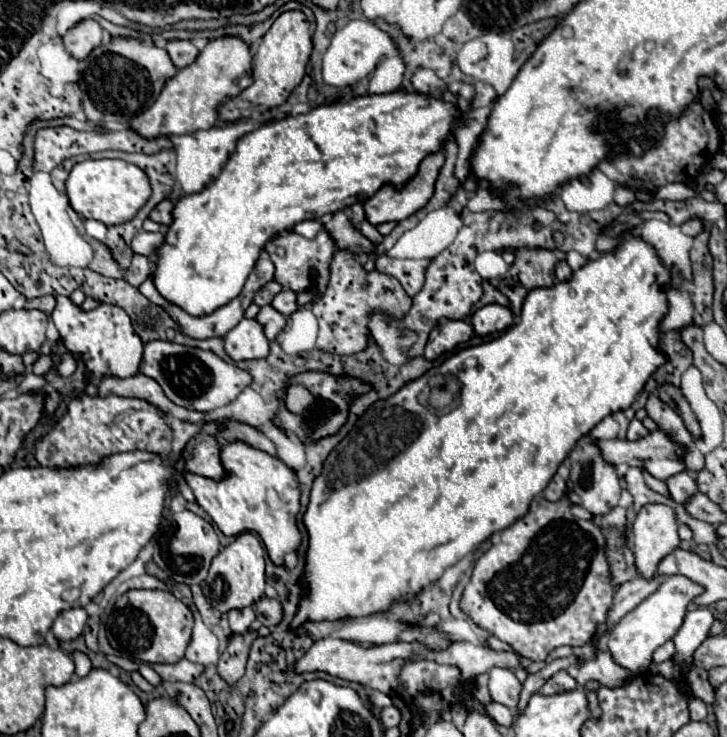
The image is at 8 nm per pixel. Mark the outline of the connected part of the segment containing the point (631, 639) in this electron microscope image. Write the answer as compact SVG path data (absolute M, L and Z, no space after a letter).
M671 575L667 577L661 587L649 595L645 601L641 601L633 611L629 611L611 631L609 631L609 651L613 659L633 673L643 673L651 667L651 655L657 647L661 647L665 641L673 639L673 635L679 631L687 605L693 601L693 597L701 595L705 589L691 581L685 575Z

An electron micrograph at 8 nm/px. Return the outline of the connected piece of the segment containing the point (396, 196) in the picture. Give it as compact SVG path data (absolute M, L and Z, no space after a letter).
M443 151L431 153L421 161L419 171L415 173L415 177L411 177L401 189L397 189L395 185L385 183L373 197L369 197L365 201L365 217L367 217L367 221L373 223L373 225L381 225L381 223L387 223L387 221L403 221L403 219L411 217L415 211L419 211L421 207L425 207L425 203L433 195L433 185L435 185L435 179L439 175L439 169L441 169L443 161L445 161Z

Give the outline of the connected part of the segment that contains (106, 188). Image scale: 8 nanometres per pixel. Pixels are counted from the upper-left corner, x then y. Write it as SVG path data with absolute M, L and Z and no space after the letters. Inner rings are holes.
M89 159L77 163L71 169L65 185L71 207L85 219L103 221L107 227L131 221L151 195L151 185L145 171L121 159L101 159L101 161Z

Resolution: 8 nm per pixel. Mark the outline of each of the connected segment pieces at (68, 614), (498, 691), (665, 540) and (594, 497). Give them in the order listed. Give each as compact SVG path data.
M83 607L61 611L59 617L53 621L53 633L59 641L73 641L81 635L85 621L87 621L87 611Z
M493 667L493 671L489 671L489 693L493 701L515 709L521 693L521 683L513 671Z
M643 505L633 523L633 553L641 575L655 575L657 563L679 547L675 511L669 505Z
M585 435L585 437L581 437L577 441L575 449L569 453L569 461L571 461L571 483L573 483L573 491L581 497L581 505L587 511L591 511L595 517L601 517L601 515L609 513L619 503L621 479L617 475L617 469L603 459L601 449L591 439L591 435Z

